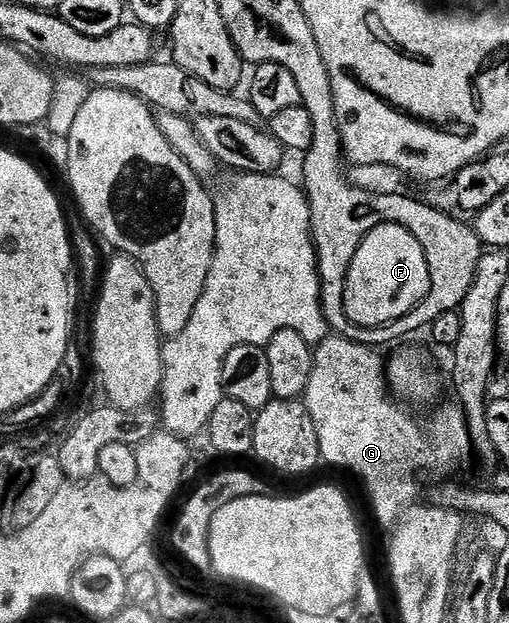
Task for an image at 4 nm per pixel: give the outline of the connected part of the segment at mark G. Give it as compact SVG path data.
M328 336L313 347L313 351L312 376L308 376L304 401L308 416L312 416L312 424L316 424L322 462L339 466L342 470L351 470L366 485L379 524L393 528L397 526L402 513L419 501L418 477L421 474L454 476L465 464L466 457L471 457L470 433L464 412L457 404L442 406L434 414L434 426L425 430L400 403L390 399L392 394L388 389L388 366L375 347L361 346L341 336Z

